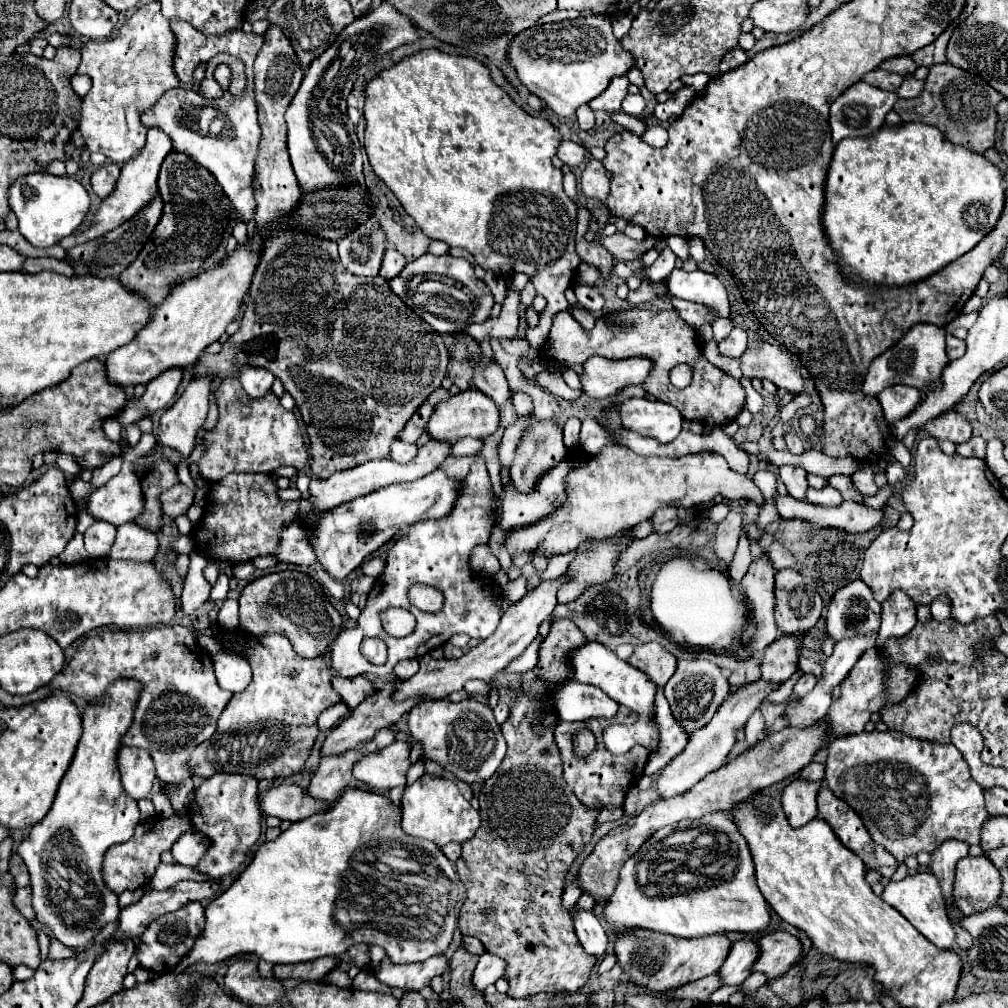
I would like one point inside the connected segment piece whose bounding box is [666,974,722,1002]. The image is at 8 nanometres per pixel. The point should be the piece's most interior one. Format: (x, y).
(698, 991)

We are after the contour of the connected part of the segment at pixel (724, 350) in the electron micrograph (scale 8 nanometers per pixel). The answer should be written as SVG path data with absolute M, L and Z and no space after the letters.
M734 328L728 338L718 342L718 350L724 356L740 358L744 354L744 350L746 350L746 332L742 328Z

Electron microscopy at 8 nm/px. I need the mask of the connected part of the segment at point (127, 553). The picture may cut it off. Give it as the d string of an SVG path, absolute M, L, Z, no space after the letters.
M122 524L118 526L116 542L108 552L108 558L114 560L136 560L148 562L154 558L158 550L158 540L154 532L138 526L138 524Z

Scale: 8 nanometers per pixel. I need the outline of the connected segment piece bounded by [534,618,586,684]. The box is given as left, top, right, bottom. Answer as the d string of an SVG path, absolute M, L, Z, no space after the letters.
M560 618L552 624L550 634L546 636L546 640L540 646L540 660L538 666L534 668L534 672L544 678L550 684L558 684L568 680L568 654L570 650L582 646L586 642L582 630L578 630L578 626L568 620L568 618Z

